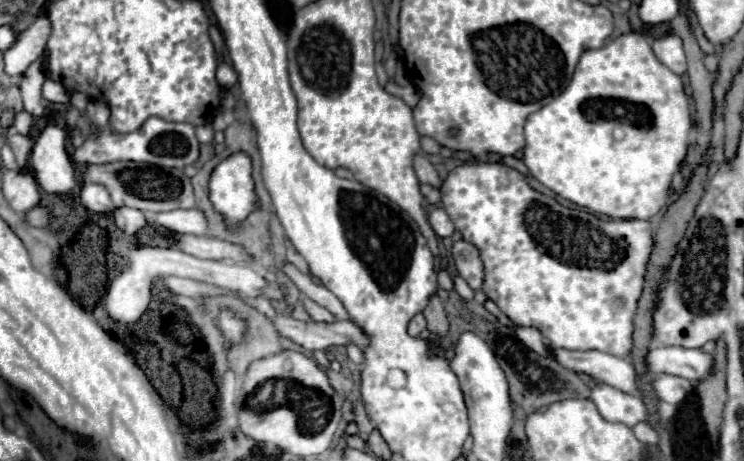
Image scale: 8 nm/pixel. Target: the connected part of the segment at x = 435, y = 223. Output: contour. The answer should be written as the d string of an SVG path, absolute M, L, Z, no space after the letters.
M435 206L429 214L429 222L431 222L431 228L433 232L439 236L439 238L449 238L453 232L455 232L455 226L451 222L451 218L447 216L447 212L439 206Z

